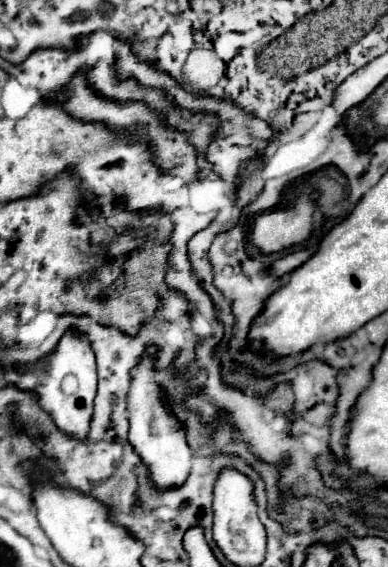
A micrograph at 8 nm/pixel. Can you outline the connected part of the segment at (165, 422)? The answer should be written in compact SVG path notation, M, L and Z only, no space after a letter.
M150 347L144 359L132 371L132 385L130 385L130 445L134 447L136 455L148 469L150 481L156 491L170 491L178 489L186 483L192 467L192 449L186 443L186 433L182 423L174 417L168 407L162 407L162 389L154 381L154 359L152 355L158 347Z

